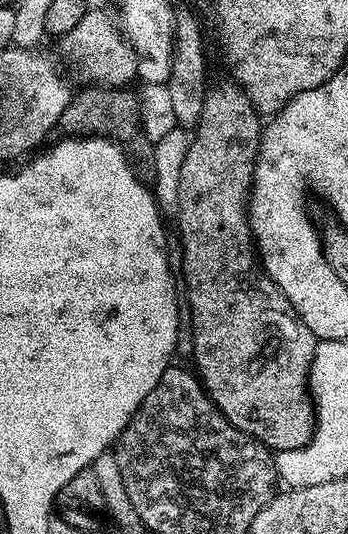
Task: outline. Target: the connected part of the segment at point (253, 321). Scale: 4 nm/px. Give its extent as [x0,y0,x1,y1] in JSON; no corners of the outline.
[179,83,318,450]

